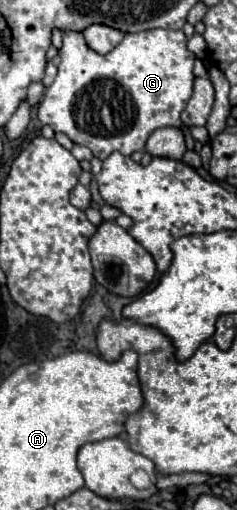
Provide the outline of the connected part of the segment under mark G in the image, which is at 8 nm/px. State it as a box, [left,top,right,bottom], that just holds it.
[37,29,195,159]

